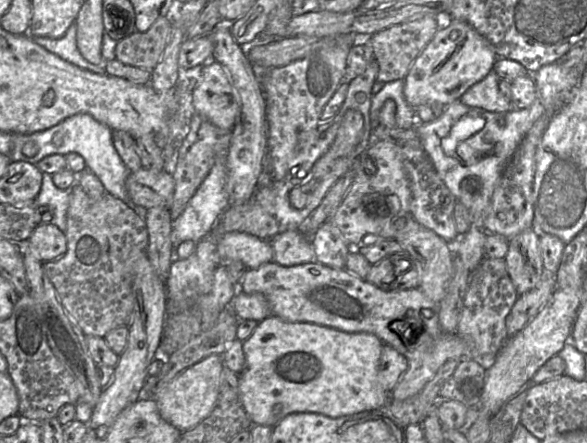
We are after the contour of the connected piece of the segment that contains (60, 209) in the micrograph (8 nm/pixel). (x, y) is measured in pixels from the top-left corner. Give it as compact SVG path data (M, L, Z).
M42 173L41 189L33 202L36 207L47 206L53 215L51 223L62 232L66 231L69 190L58 189L52 181L52 175Z

